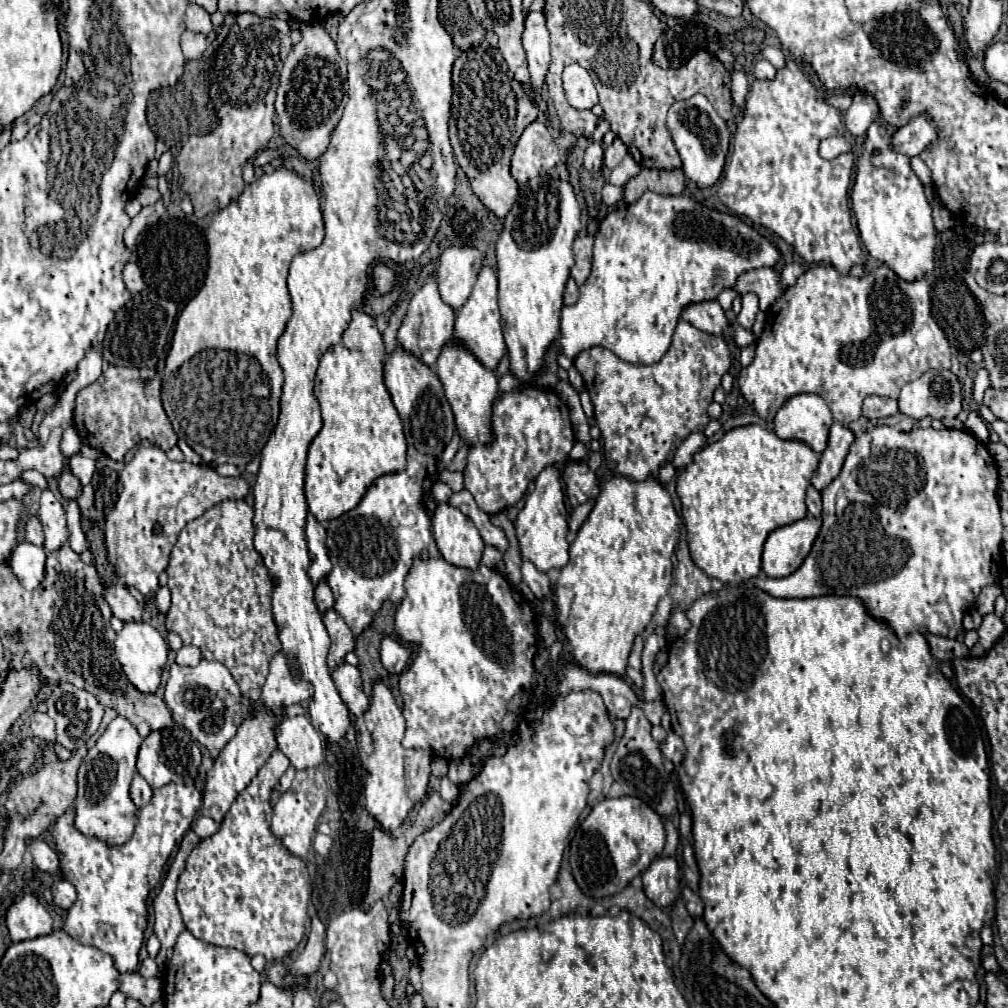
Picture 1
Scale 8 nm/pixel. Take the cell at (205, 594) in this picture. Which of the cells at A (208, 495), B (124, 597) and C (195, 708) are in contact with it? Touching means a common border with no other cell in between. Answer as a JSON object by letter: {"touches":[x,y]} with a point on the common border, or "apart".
{"A":{"touches":[196,518]},"B":"apart","C":{"touches":[229,672]}}

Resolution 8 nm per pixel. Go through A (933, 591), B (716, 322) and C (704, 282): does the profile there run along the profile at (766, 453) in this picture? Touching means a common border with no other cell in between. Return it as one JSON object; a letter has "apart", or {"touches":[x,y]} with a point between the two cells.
{"A":{"touches":[753,576]},"B":"apart","C":"apart"}

